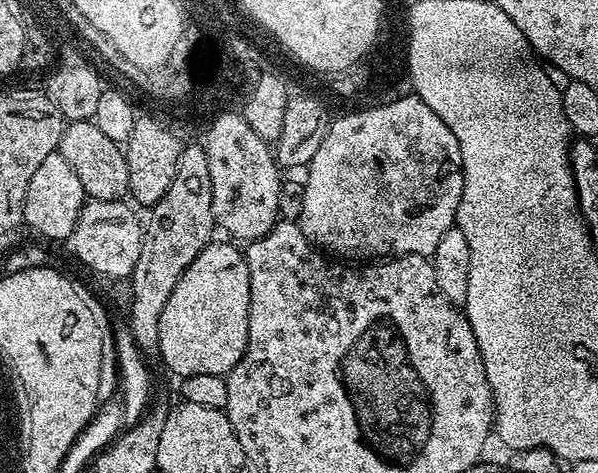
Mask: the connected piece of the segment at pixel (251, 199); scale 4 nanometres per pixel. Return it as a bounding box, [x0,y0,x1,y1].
[204,113,284,241]

